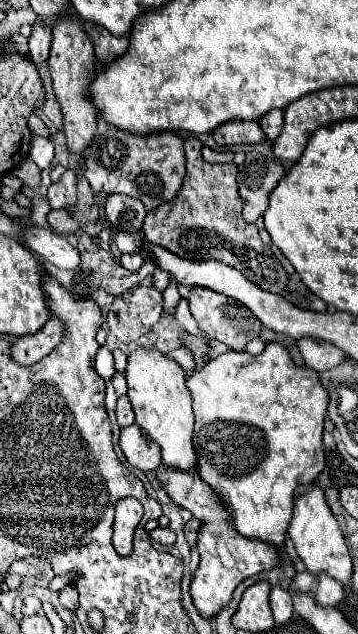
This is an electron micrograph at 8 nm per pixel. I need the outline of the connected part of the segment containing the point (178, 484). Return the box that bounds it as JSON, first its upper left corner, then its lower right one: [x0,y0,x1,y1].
[157,468,281,618]

